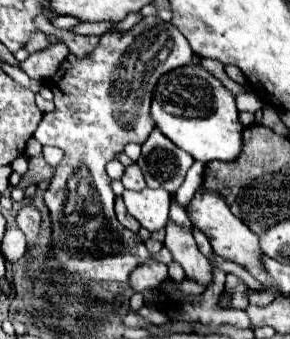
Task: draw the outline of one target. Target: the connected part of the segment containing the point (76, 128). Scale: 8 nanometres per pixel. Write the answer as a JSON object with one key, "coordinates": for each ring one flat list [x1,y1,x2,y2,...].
{"coordinates":[[158,16,142,18,134,28,120,34,104,34,98,48,88,56,76,58,68,54,60,64,58,72,44,80,54,94,54,110,46,112,34,138,44,146,58,146,64,150,62,162,54,168,48,190,44,192,44,202,52,216,52,248,44,260,44,280,50,284,68,284,68,282,106,282,118,280,128,282,130,270,150,258,144,242,138,234,126,230,114,214,114,192,110,188,110,176,104,166,114,160,116,154,124,150,128,142,143,144,154,122,150,118,150,98,152,88,158,78,176,66,184,66,192,60,194,52,186,38,170,22,160,20]]}

